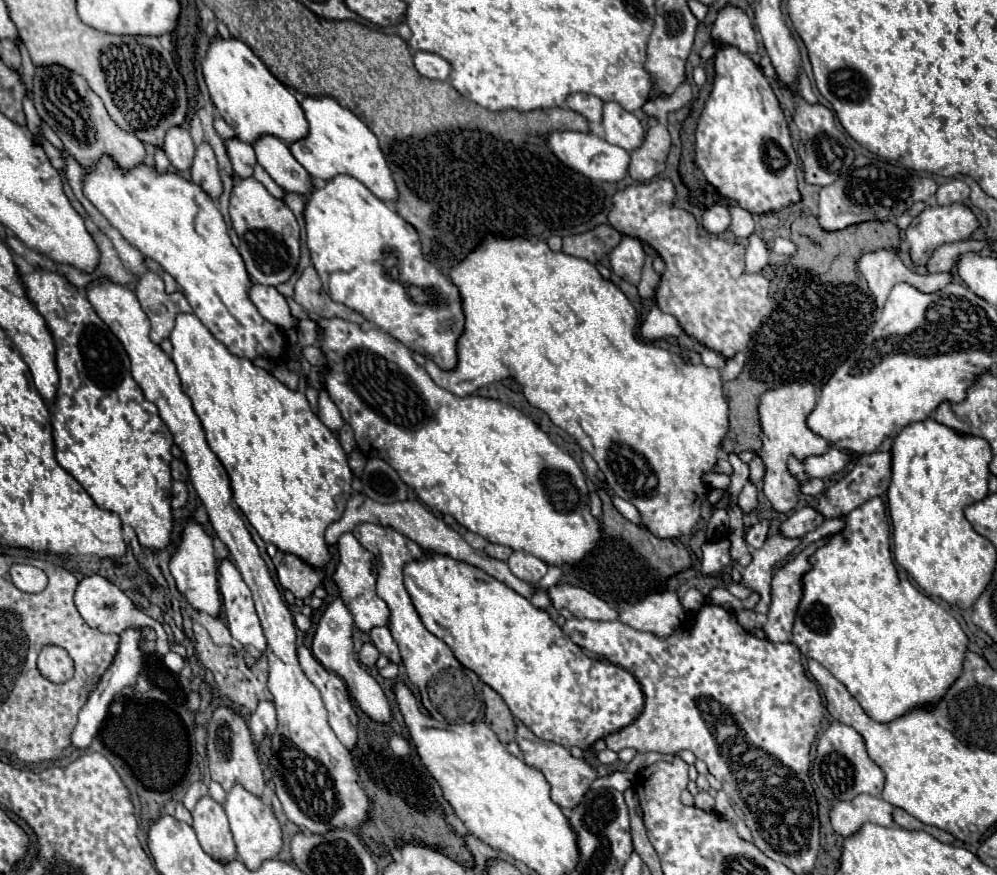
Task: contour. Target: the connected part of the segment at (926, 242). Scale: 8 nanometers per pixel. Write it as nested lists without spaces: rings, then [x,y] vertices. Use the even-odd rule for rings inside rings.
[[[953,203],[947,207],[927,207],[921,215],[917,215],[911,223],[911,227],[905,231],[907,235],[907,243],[909,243],[909,253],[915,265],[927,265],[929,257],[933,255],[933,251],[945,243],[955,243],[955,241],[965,241],[967,237],[971,237],[971,233],[979,227],[977,217],[973,215],[973,211],[963,205],[963,203]]]

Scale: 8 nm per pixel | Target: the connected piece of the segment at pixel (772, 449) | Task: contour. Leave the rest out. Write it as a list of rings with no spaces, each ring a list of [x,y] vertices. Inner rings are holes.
[[[791,383],[789,387],[779,387],[773,391],[767,391],[761,397],[759,403],[759,417],[761,417],[761,427],[763,427],[763,449],[761,449],[761,459],[765,465],[765,497],[771,501],[773,509],[777,513],[789,513],[795,509],[799,503],[801,495],[801,481],[791,475],[787,461],[789,457],[795,457],[799,461],[805,461],[811,455],[823,455],[829,449],[829,443],[815,435],[807,427],[807,417],[815,407],[817,399],[817,389],[811,383]]]

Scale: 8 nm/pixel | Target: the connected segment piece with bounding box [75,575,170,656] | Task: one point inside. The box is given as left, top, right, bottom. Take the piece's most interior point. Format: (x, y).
(104, 607)

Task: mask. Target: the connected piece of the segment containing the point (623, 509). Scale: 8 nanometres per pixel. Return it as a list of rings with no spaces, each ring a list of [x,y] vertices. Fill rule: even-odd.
[[[615,493],[611,495],[611,501],[613,501],[613,505],[617,507],[617,511],[619,511],[625,519],[629,519],[629,521],[633,521],[633,523],[639,523],[639,511],[637,511],[629,501],[623,501],[623,499],[617,497]]]

